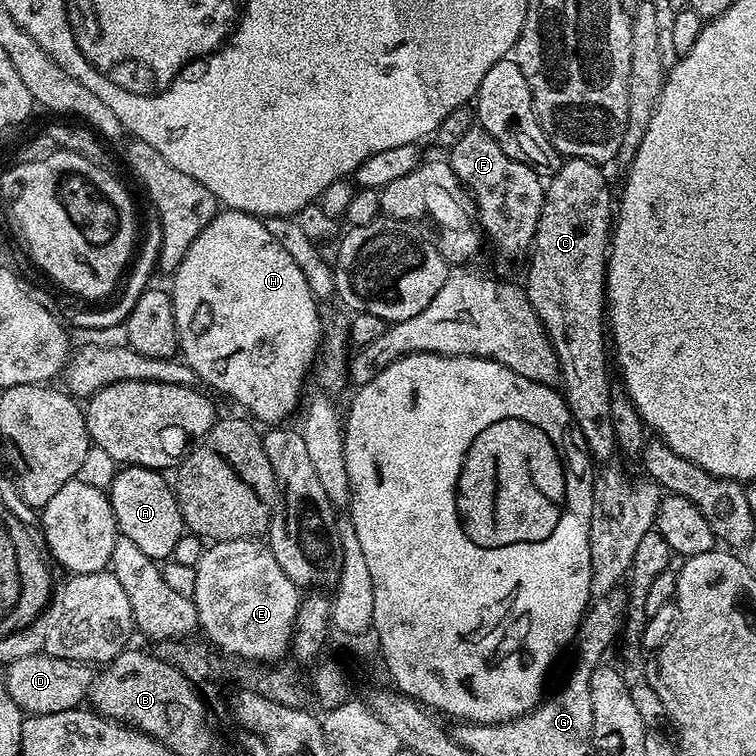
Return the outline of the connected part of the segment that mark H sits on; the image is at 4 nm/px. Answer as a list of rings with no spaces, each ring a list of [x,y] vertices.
[[[217,211],[206,230],[202,230],[202,234],[194,238],[190,250],[186,250],[171,280],[179,351],[184,363],[195,370],[201,381],[205,380],[210,387],[241,404],[253,421],[264,423],[264,426],[276,426],[287,421],[284,419],[296,407],[301,407],[300,395],[304,396],[306,392],[304,379],[312,363],[314,366],[318,360],[319,307],[298,263],[266,230],[263,219],[251,216],[249,212]]]

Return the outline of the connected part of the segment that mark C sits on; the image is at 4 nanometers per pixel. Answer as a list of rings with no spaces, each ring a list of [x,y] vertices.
[[[568,158],[561,163],[559,170],[551,173],[546,184],[536,236],[530,249],[532,265],[528,268],[526,291],[530,306],[534,306],[556,351],[560,363],[560,380],[564,384],[562,395],[586,442],[588,454],[593,461],[608,462],[618,452],[614,422],[610,418],[612,380],[608,376],[610,356],[606,351],[606,265],[610,233],[614,227],[614,192],[608,189],[608,180],[600,168],[603,167],[599,163],[590,160]]]

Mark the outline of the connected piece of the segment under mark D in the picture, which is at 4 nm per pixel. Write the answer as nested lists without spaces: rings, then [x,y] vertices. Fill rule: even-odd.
[[[45,653],[16,659],[4,672],[11,700],[23,713],[37,716],[79,707],[88,697],[94,675],[93,667],[84,661],[54,658]]]

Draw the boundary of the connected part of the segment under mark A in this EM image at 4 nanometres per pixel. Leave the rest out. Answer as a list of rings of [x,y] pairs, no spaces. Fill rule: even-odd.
[[[124,466],[119,471],[112,480],[112,488],[107,489],[119,535],[130,538],[130,542],[134,542],[134,546],[151,560],[167,561],[174,546],[178,546],[178,538],[186,532],[175,491],[155,468]]]

